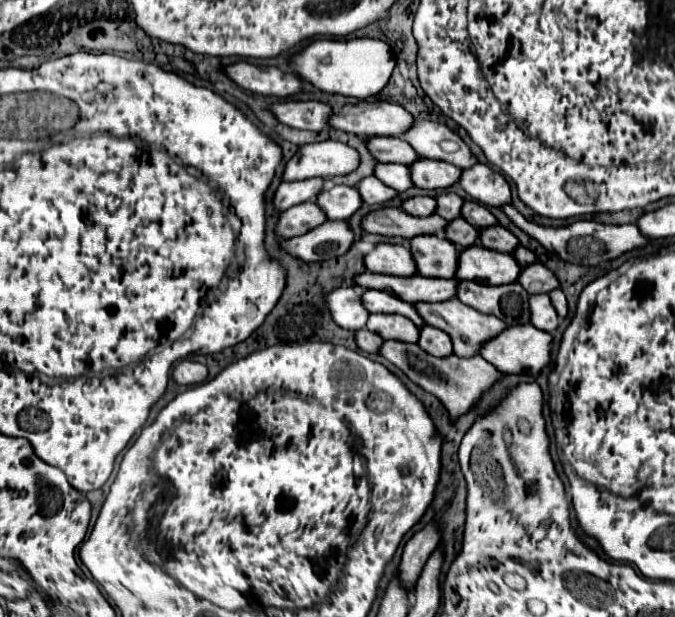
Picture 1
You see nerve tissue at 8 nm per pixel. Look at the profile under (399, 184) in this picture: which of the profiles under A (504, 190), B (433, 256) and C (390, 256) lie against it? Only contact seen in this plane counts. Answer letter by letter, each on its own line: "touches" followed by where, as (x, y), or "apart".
A: apart
B: apart
C: apart

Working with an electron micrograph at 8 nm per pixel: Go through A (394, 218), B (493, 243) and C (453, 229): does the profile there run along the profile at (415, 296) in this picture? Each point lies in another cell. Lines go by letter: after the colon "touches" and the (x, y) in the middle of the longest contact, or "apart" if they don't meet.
A: apart
B: apart
C: apart

